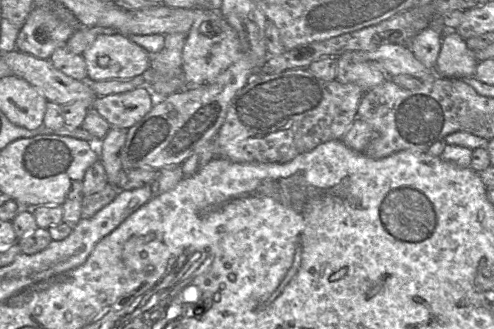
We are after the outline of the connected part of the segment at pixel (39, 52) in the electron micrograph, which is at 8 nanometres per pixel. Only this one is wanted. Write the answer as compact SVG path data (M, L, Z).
M34 7L17 37L16 50L49 60L57 48L65 46L74 30L48 7Z

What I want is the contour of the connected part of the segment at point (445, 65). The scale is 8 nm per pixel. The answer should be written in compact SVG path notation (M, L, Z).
M449 30L442 38L435 74L450 79L467 79L474 77L477 64L478 60L466 41L457 31Z

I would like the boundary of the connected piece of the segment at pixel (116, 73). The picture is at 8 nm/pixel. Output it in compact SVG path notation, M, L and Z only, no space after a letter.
M100 31L82 57L87 78L102 81L142 75L149 70L152 56L122 33Z

